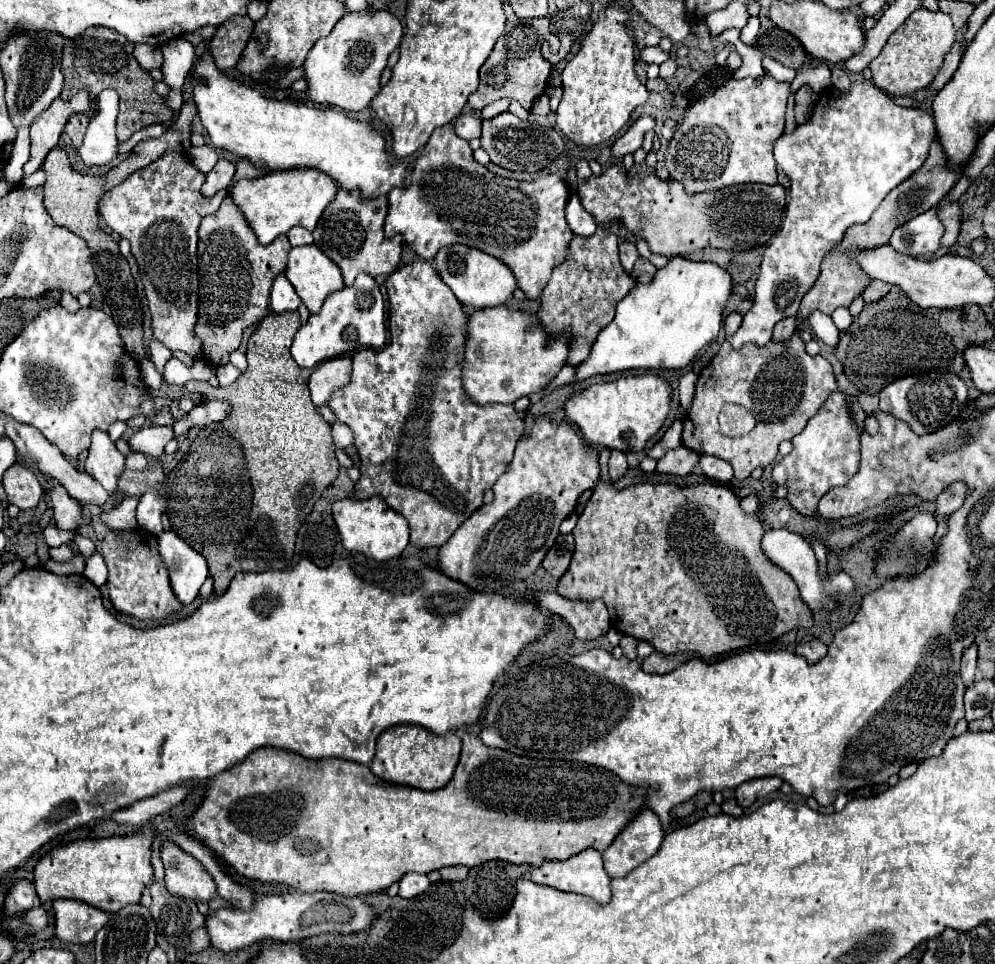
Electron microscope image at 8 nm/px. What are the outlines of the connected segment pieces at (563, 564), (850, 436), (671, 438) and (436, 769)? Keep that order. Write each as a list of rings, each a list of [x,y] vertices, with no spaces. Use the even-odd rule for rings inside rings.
[[[558,536],[554,546],[546,554],[546,558],[542,560],[542,566],[546,568],[546,572],[552,578],[562,578],[570,566],[572,552],[574,552],[574,538],[572,536]]]
[[[836,390],[822,404],[818,414],[808,420],[806,428],[792,438],[792,452],[784,456],[772,470],[772,482],[788,490],[786,500],[800,516],[818,516],[818,500],[828,490],[844,486],[856,472],[860,460],[860,432],[850,410],[850,400]]]
[[[676,420],[668,430],[666,434],[648,450],[648,456],[652,458],[662,458],[668,450],[674,450],[682,444],[682,420]]]
[[[392,726],[378,736],[376,756],[370,770],[376,778],[412,786],[418,790],[438,790],[448,784],[460,758],[460,738],[454,732],[436,736],[422,726]]]

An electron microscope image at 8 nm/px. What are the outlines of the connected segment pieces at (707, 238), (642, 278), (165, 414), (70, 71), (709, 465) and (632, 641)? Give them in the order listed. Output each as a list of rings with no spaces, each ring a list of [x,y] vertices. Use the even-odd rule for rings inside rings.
[[[586,160],[576,164],[578,186],[582,206],[598,218],[598,222],[608,222],[618,216],[626,228],[640,234],[652,254],[684,256],[700,248],[724,248],[724,250],[752,250],[768,244],[768,240],[778,232],[778,224],[786,208],[786,188],[782,184],[736,184],[722,188],[718,192],[686,194],[682,184],[670,180],[664,182],[650,174],[648,178],[628,178],[618,166],[608,168],[602,176],[592,176]],[[662,202],[664,202],[664,222],[662,222]]]
[[[640,258],[640,260],[636,262],[636,266],[634,266],[632,278],[638,280],[638,282],[650,282],[650,280],[654,278],[654,274],[656,274],[656,268],[654,268],[650,262],[646,262],[644,258]]]
[[[164,406],[160,412],[156,412],[154,418],[152,418],[152,424],[168,424],[168,426],[174,426],[174,416],[170,412],[170,406]]]
[[[92,26],[76,40],[66,40],[64,56],[62,56],[62,72],[64,72],[64,88],[62,98],[72,98],[78,90],[86,90],[90,96],[100,94],[104,88],[114,88],[120,96],[120,114],[118,114],[118,138],[126,142],[134,132],[150,126],[150,124],[166,124],[174,118],[174,112],[162,106],[162,96],[154,90],[154,80],[146,70],[140,68],[136,58],[132,56],[134,46],[118,32]]]
[[[702,456],[700,458],[700,468],[702,472],[718,482],[718,484],[728,484],[732,480],[732,466],[720,458],[714,458],[714,456]]]
[[[623,635],[619,646],[623,651],[623,656],[628,658],[629,660],[636,660],[637,659],[637,644],[638,640],[635,638]]]

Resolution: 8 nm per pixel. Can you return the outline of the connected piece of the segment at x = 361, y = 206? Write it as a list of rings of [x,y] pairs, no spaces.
[[[338,190],[334,202],[324,210],[320,224],[312,232],[314,244],[342,270],[344,284],[352,286],[358,274],[380,276],[396,270],[402,252],[402,236],[386,238],[384,236],[384,220],[388,214],[386,196],[380,198],[364,198],[358,190],[346,192]]]

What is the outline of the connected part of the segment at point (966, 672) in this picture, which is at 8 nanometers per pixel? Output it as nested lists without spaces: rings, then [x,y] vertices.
[[[976,644],[970,646],[968,650],[964,650],[964,656],[962,656],[962,668],[960,668],[960,676],[962,676],[962,682],[966,688],[970,688],[970,684],[974,682],[976,678]]]

